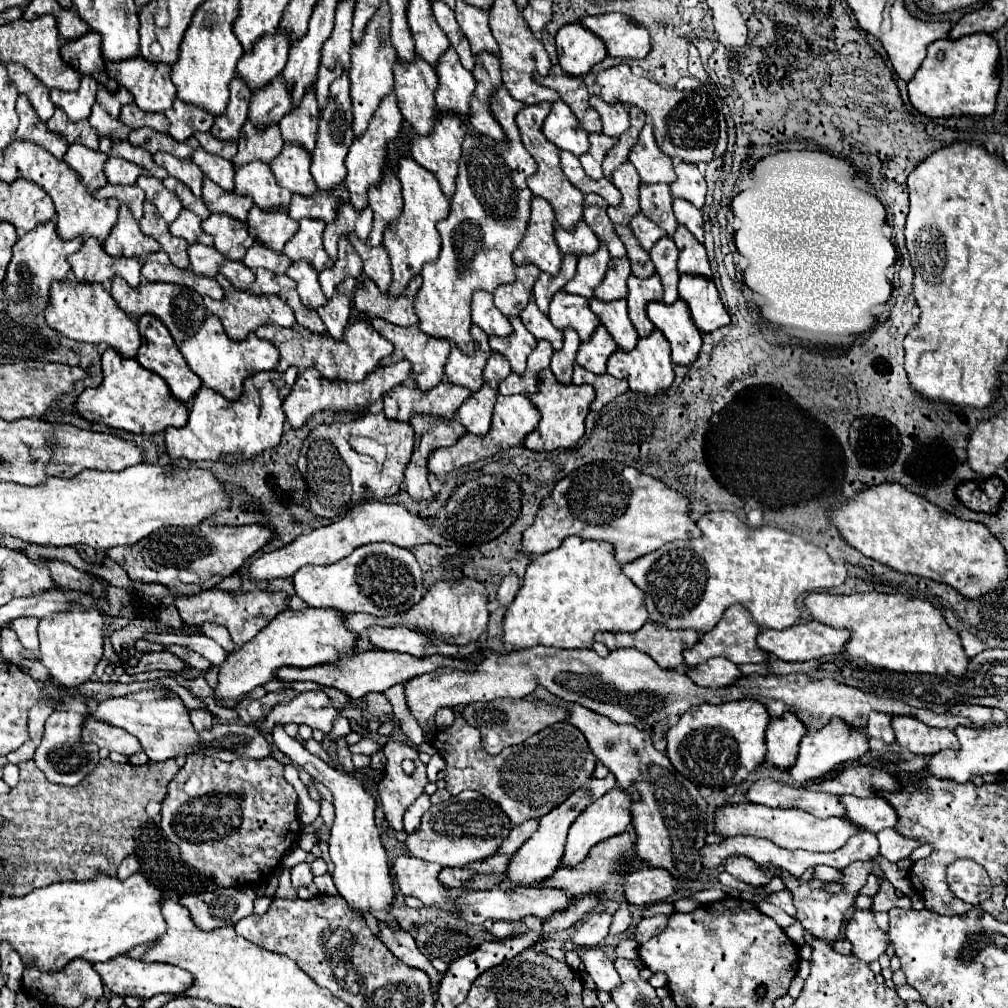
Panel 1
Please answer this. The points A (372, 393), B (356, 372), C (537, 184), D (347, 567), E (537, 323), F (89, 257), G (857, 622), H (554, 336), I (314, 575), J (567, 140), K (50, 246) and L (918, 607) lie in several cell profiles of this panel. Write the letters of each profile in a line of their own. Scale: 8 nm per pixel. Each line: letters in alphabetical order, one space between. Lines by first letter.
A
B
C
D I
E H
F
G L
J
K

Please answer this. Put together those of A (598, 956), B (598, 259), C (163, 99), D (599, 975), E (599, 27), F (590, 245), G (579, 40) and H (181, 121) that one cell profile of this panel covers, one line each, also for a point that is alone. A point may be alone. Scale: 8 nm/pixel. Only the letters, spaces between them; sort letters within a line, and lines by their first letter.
A D
B
C
E
F
G
H

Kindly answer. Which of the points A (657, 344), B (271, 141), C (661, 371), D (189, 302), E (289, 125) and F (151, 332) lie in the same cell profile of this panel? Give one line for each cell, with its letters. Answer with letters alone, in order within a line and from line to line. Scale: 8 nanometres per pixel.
A C
B
D
E
F

